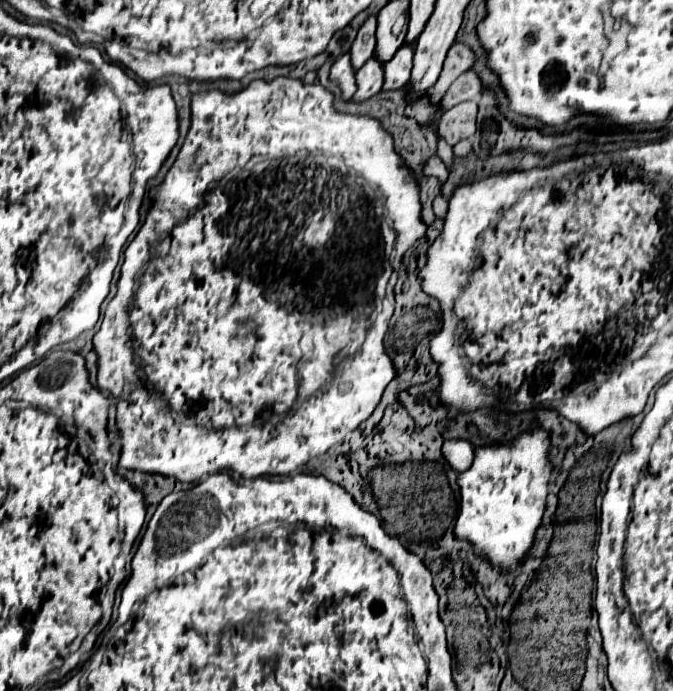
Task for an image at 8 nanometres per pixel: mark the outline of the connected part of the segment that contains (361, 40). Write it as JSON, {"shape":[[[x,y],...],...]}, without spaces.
{"shape":[[[370,16],[358,30],[358,36],[352,44],[352,66],[358,70],[372,54],[376,48],[376,16]]]}

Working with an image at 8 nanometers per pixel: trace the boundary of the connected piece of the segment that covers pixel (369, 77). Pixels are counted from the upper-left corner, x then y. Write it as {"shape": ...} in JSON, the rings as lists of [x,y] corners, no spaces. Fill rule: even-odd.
{"shape":[[[372,56],[356,72],[356,82],[358,82],[358,90],[354,94],[354,100],[358,100],[358,102],[368,100],[370,96],[374,96],[376,92],[382,90],[382,84],[384,84],[384,66],[380,66],[380,62],[376,62],[376,56]]]}

